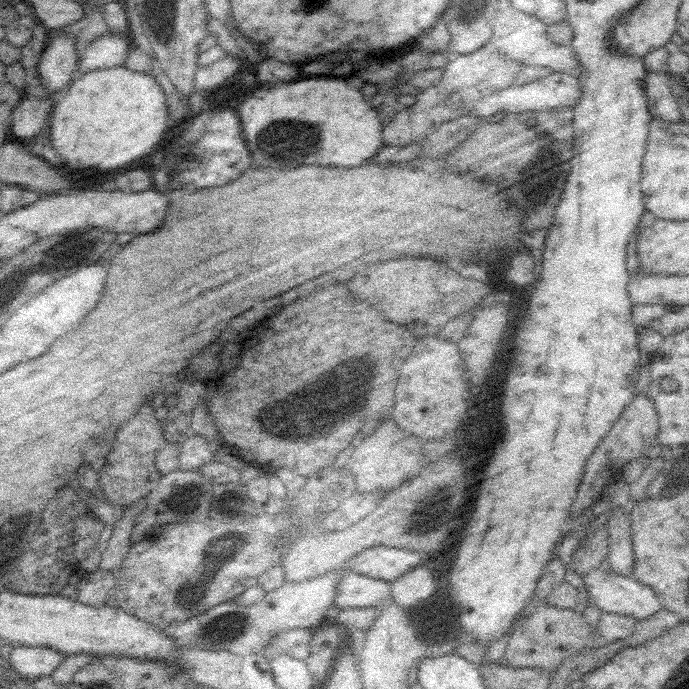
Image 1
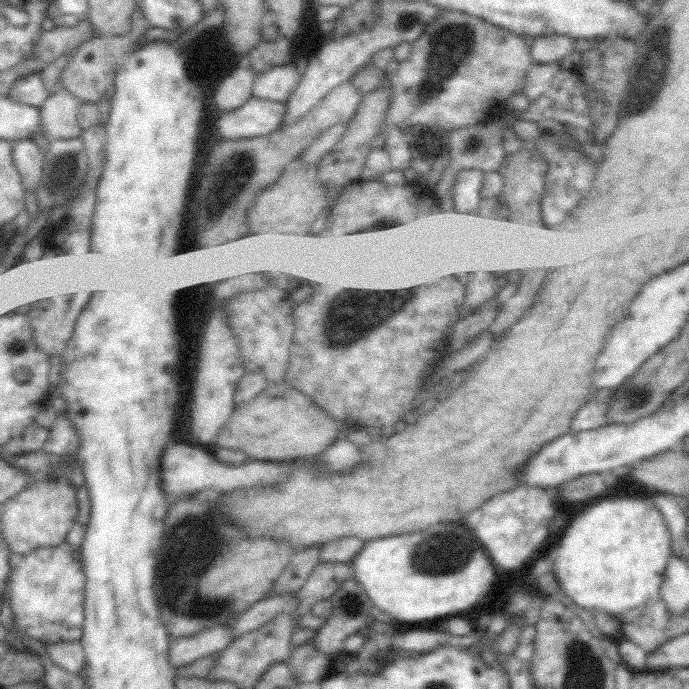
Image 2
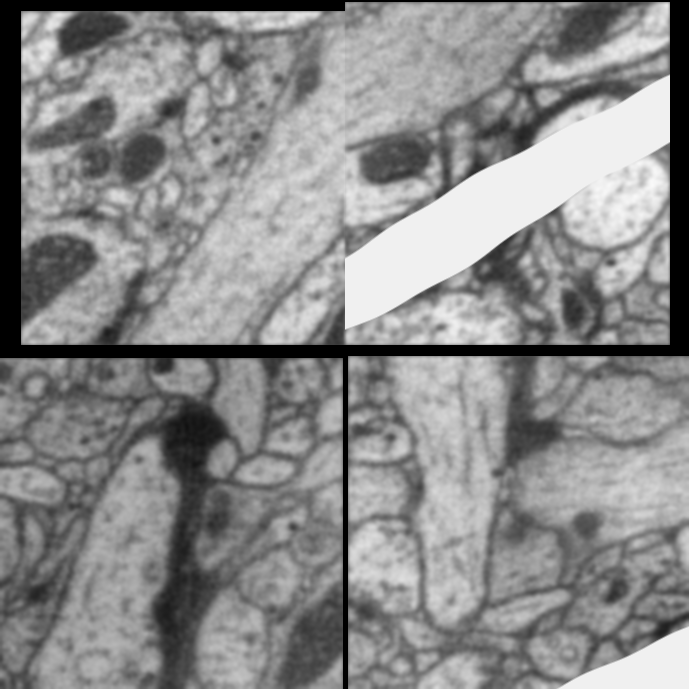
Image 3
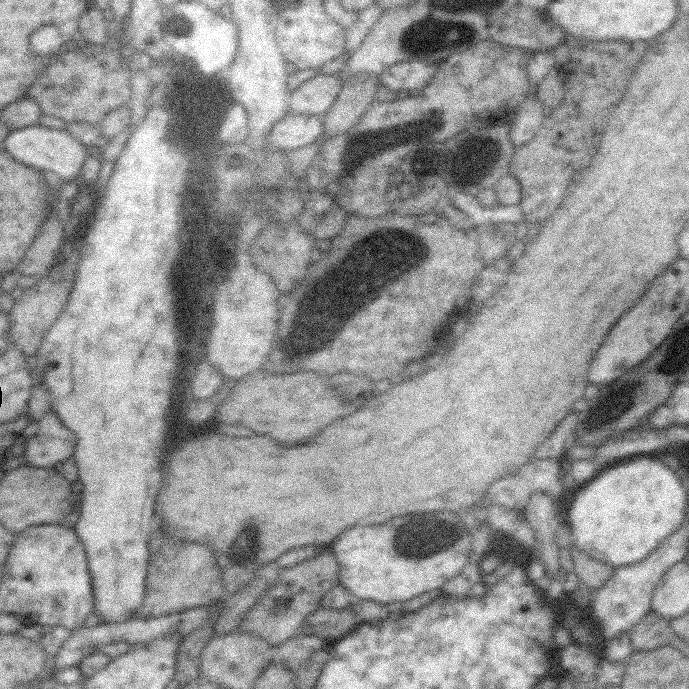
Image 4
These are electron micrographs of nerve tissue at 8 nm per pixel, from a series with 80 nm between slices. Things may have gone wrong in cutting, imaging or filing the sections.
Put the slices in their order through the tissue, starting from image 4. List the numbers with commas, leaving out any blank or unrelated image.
4, 3, 1, 2

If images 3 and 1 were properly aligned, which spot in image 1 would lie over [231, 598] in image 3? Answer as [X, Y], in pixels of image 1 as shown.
[429, 440]

